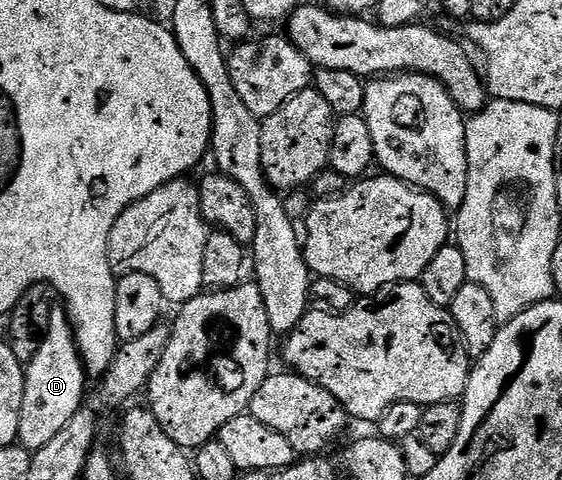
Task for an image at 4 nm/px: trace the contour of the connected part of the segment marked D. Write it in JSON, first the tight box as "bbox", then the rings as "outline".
{"bbox":[18,307,88,454],"outline":[[[65,307],[52,308],[42,345],[36,356],[25,365],[25,370],[24,407],[20,410],[18,443],[33,454],[48,446],[48,442],[52,442],[52,438],[56,438],[56,434],[64,430],[70,419],[84,407],[84,401],[88,396],[88,373],[82,362],[82,355],[78,352],[75,325]]]}

